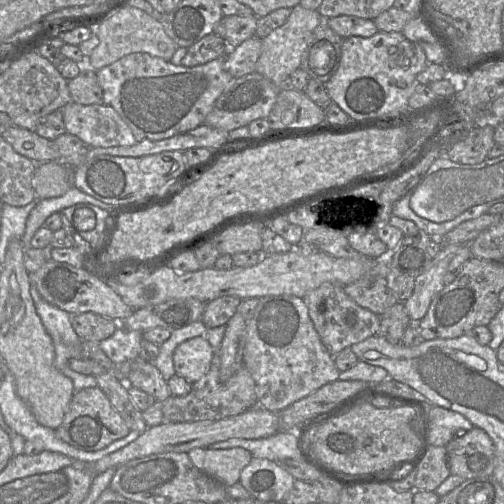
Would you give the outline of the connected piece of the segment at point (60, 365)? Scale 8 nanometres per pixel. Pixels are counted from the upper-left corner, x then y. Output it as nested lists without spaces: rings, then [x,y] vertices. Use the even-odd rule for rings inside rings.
[[[32,283],[30,294],[38,316],[52,338],[55,348],[55,367],[72,380],[75,392],[97,387],[98,383],[94,376],[84,375],[69,368],[70,359],[90,359],[87,358],[85,343],[72,327],[70,314],[44,300]]]

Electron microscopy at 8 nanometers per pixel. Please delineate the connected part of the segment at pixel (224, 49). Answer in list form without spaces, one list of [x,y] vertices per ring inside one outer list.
[[[212,32],[187,48],[182,65],[193,67],[219,58],[225,58],[226,61],[229,49],[228,43]]]

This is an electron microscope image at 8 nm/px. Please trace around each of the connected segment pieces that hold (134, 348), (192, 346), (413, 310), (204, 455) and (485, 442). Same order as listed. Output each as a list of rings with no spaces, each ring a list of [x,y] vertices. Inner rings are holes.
[[[118,320],[114,334],[99,342],[103,352],[114,364],[121,364],[136,359],[140,353],[142,332],[127,330],[123,327],[125,320]]]
[[[202,336],[180,343],[173,353],[175,374],[193,384],[207,373],[214,353],[215,349]]]
[[[443,244],[441,251],[432,259],[430,267],[415,278],[414,291],[404,302],[411,321],[420,321],[426,315],[433,297],[444,287],[444,276],[451,260],[463,246]]]
[[[241,447],[194,448],[187,454],[198,470],[218,480],[226,487],[239,481],[242,469],[252,459],[251,453]]]
[[[473,427],[455,436],[447,445],[450,473],[464,480],[492,476],[495,468],[495,446],[481,428]]]

